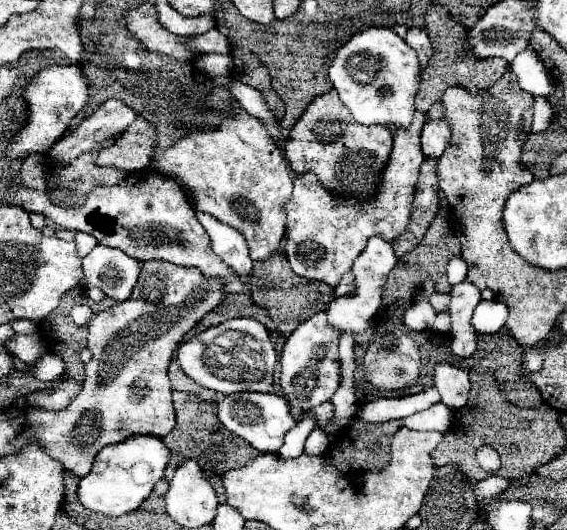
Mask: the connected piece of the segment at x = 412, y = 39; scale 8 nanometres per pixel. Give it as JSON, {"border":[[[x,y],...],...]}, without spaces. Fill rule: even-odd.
{"border":[[[412,27],[408,31],[408,35],[404,37],[404,41],[418,53],[420,71],[424,71],[424,67],[430,61],[430,55],[432,55],[432,47],[430,47],[430,39],[428,39],[426,31],[424,29],[418,29],[418,27]]]}

